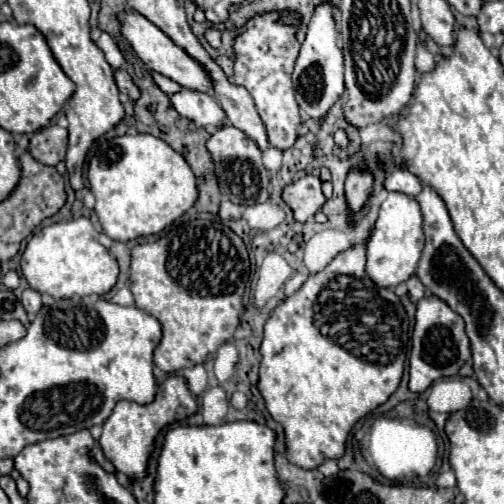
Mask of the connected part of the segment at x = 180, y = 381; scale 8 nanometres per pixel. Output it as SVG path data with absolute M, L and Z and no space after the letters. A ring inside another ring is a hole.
M168 376L156 390L156 396L150 404L136 404L122 400L116 404L112 416L104 422L100 436L100 446L106 458L116 466L118 472L124 472L130 480L140 480L146 474L146 464L154 446L156 434L174 420L184 420L198 410L196 396L192 396L186 380L182 376Z

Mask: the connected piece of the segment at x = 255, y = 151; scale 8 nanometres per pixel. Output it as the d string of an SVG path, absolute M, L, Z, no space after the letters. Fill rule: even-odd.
M224 124L208 138L206 148L214 162L214 172L220 184L220 192L226 198L242 206L262 204L268 200L268 170L262 164L262 154L254 140L250 140L244 132L240 132L232 124Z

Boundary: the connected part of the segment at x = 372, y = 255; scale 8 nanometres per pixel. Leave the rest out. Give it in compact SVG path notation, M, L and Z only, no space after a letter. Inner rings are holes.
M388 192L388 198L380 204L378 220L366 242L366 258L368 258L366 272L370 280L378 288L394 288L406 282L418 266L422 248L424 248L424 232L418 202L406 194Z

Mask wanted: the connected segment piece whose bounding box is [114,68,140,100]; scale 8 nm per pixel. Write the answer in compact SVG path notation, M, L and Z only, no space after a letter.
M122 68L120 70L114 70L114 82L116 82L118 90L122 94L128 94L132 100L136 100L140 96L138 88L134 86L134 82L132 82L132 78L130 78L130 74L126 70L122 70Z

